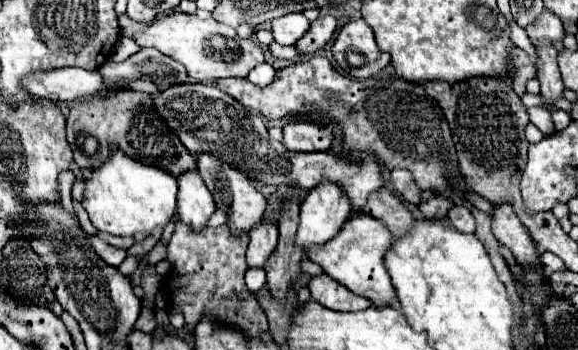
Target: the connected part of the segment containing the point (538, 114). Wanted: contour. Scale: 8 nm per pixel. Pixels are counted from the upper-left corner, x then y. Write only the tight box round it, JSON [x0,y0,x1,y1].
[527,108,555,136]

